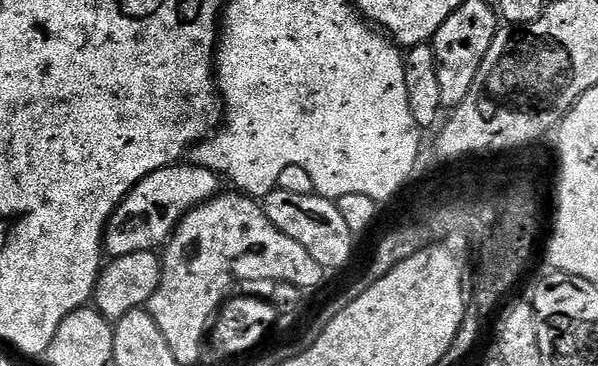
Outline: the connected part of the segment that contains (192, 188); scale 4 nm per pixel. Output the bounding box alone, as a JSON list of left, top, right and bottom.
[105,162,221,258]

